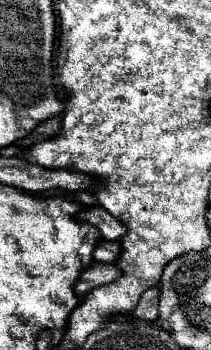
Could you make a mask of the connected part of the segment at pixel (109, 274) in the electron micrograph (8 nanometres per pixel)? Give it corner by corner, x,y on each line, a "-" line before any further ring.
93,263
89,269
85,269
75,285
75,295
83,297
87,295
91,289
111,283
113,279
117,279
117,275
121,275
121,271
117,269
117,265
109,265
109,263

